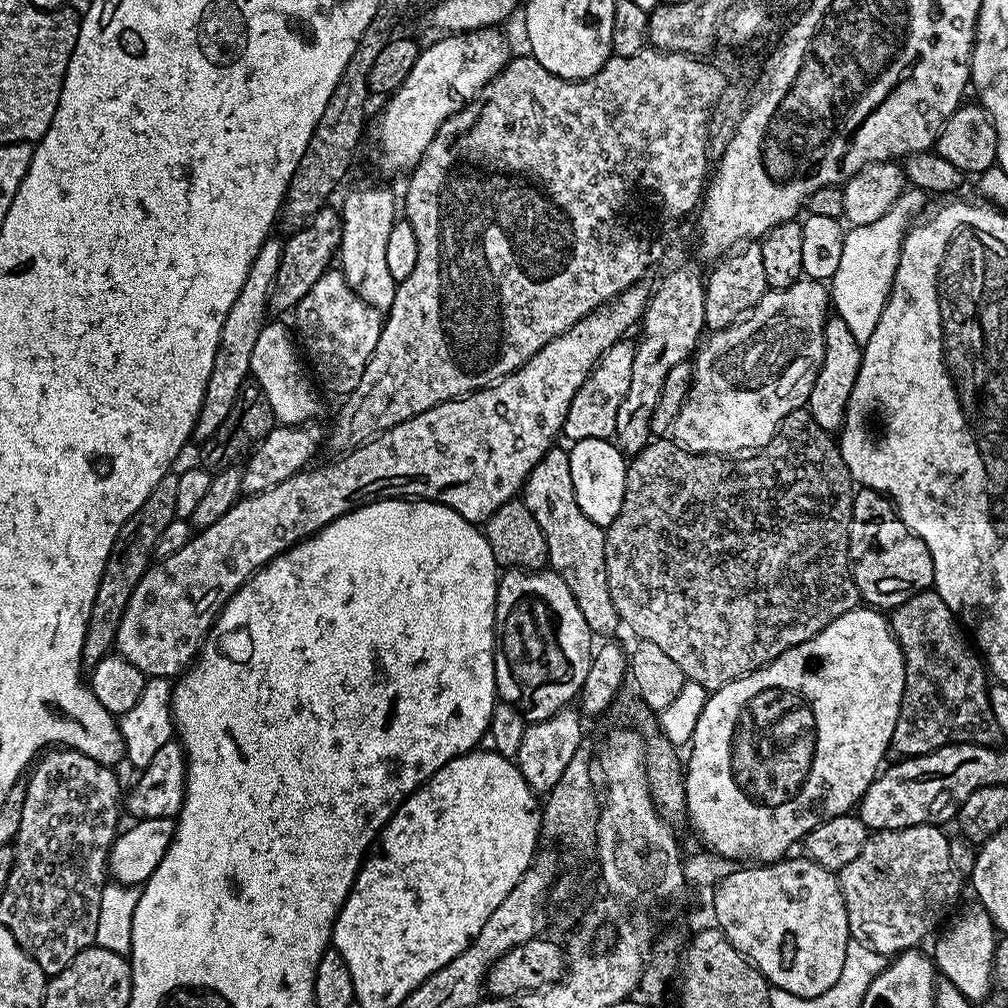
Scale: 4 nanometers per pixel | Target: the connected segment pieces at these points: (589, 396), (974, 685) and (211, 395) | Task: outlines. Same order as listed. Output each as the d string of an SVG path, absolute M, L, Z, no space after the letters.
M622 338L606 350L586 382L580 384L578 394L570 402L570 410L565 415L563 435L575 442L586 438L607 440L616 435L616 415L618 406L622 406L622 398L626 398L626 390L630 390L630 374L634 366L635 347L627 339Z
M934 590L914 594L914 598L902 602L902 606L891 609L890 623L904 655L904 693L902 706L898 710L898 722L894 726L891 751L897 752L897 757L907 758L945 748L947 744L991 745L999 741L1001 734L998 722L994 722L994 714L990 710L990 676L985 661L978 655L959 619L950 606L942 602L939 594Z
M269 238L258 250L254 262L250 266L250 274L246 274L246 282L242 282L242 290L238 290L238 298L230 305L226 314L226 322L222 322L222 334L218 338L218 350L214 354L214 366L210 370L210 382L206 382L206 394L202 398L200 413L196 419L197 441L203 442L215 437L217 430L226 422L234 402L246 387L252 367L250 358L254 354L254 346L258 342L258 334L264 329L266 317L270 312L268 295L272 293L274 278L278 274L278 266L284 257L284 245L278 239Z

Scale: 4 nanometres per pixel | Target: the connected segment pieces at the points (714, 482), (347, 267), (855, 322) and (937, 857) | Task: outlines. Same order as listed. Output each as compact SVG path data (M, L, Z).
M807 407L795 408L786 414L768 445L745 455L743 459L689 452L671 439L664 439L668 438L653 439L638 455L627 461L622 510L618 510L618 518L607 525L604 533L606 582L610 582L610 598L614 602L614 610L620 616L621 625L625 629L628 627L636 640L654 642L654 646L659 646L681 668L685 680L693 680L698 682L698 686L715 690L738 678L749 676L754 670L765 668L786 650L826 630L834 618L842 618L842 614L858 607L861 603L860 591L852 577L852 563L848 560L854 481L848 473L840 445L833 433L822 430L822 426L818 426L818 422L814 422L808 413Z
M380 184L356 188L344 196L342 207L342 242L338 253L338 268L346 282L362 302L372 308L387 310L394 302L398 281L390 274L386 262L386 245L390 230L398 219L398 196Z
M905 190L886 210L886 214L878 218L878 222L852 226L844 233L842 259L838 261L838 270L830 281L830 304L835 315L840 316L846 326L850 326L850 334L854 334L861 346L867 342L870 334L874 334L874 326L878 326L878 318L892 292L894 274L904 248L904 235L910 227L908 219L916 208L915 195L915 191Z
M923 824L869 835L858 858L838 873L851 939L862 942L862 946L870 946L870 950L878 950L878 954L885 958L892 958L915 949L919 940L926 939L928 935L931 937L949 919L950 913L957 907L962 877L956 871L954 862L950 862L949 837L944 836L944 831L943 827L935 824Z

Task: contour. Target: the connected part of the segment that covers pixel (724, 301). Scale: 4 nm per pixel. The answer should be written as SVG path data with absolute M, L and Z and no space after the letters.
M759 243L737 244L725 252L711 265L712 273L707 273L704 282L704 326L709 333L721 332L736 320L746 316L764 293L769 291L766 270L762 266L762 250Z

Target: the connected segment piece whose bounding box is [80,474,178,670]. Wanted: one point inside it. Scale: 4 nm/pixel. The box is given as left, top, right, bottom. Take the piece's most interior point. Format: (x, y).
(132, 555)

